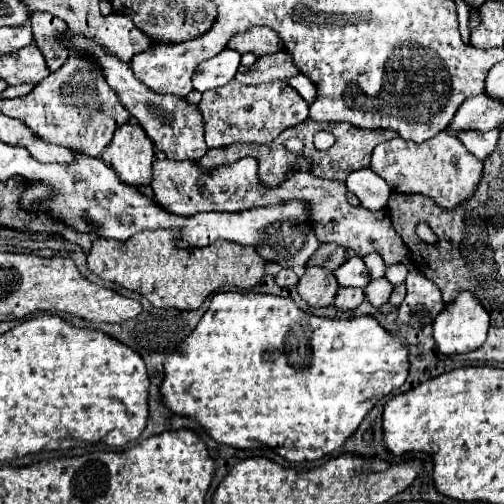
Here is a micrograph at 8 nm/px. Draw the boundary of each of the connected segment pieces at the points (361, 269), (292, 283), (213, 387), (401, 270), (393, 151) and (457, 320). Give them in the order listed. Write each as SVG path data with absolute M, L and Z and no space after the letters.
M350 257L344 265L334 271L340 287L366 287L370 283L370 273L360 257Z
M282 269L278 275L276 275L276 283L284 289L292 289L296 287L298 283L298 273L294 273L294 269Z
M224 291L216 293L212 297L212 303L196 329L190 337L180 345L178 351L168 355L164 363L164 383L162 383L162 397L164 403L180 415L188 415L196 419L218 443L226 443L236 449L269 448L274 449L278 455L282 455L288 461L314 461L322 459L324 455L334 453L344 445L344 441L358 429L362 419L372 411L372 407L392 393L394 389L400 389L408 377L410 371L410 351L404 337L394 335L392 331L384 329L374 315L358 315L350 319L330 319L330 317L318 317L312 313L302 311L292 297L280 297L280 295L266 295L266 293L238 293L238 291Z
M392 263L392 265L386 265L384 277L386 277L392 285L400 285L400 283L404 283L406 273L408 273L408 265L406 265L406 263Z
M442 131L424 143L408 143L400 137L380 143L372 153L370 169L378 173L392 191L426 195L444 209L452 209L468 199L482 177L482 163L450 131Z
M460 293L434 319L434 341L446 355L468 353L486 341L490 315L472 293Z

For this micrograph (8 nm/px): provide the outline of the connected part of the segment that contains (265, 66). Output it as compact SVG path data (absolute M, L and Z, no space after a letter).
M280 51L280 53L258 57L258 61L250 69L240 65L236 79L246 85L256 85L256 83L272 83L278 79L288 81L298 73L300 69L292 63L292 57L286 51Z

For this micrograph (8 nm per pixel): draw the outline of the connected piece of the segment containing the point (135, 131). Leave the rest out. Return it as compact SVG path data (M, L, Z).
M124 123L116 129L102 159L130 185L148 185L154 161L154 143L138 123Z

